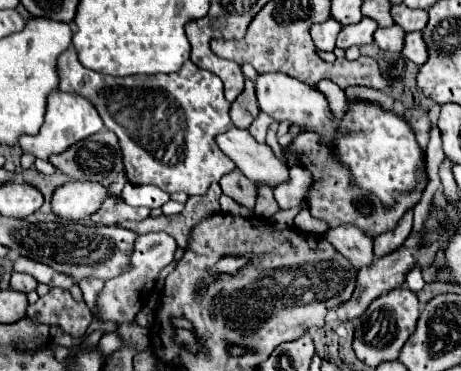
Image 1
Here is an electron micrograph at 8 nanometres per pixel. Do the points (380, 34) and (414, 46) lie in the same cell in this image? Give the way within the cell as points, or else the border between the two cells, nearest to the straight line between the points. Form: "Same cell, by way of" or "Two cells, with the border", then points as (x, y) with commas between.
Two cells, with the border (401, 53), (404, 45), (404, 38), (407, 33)

